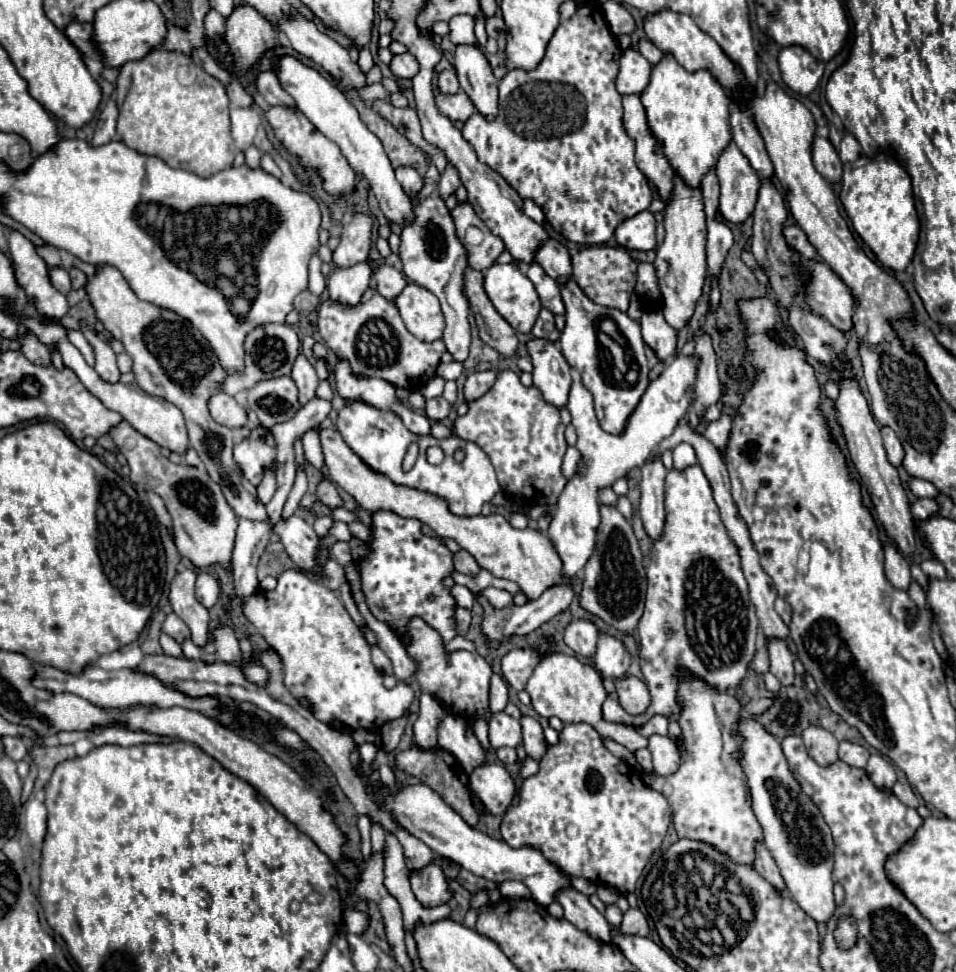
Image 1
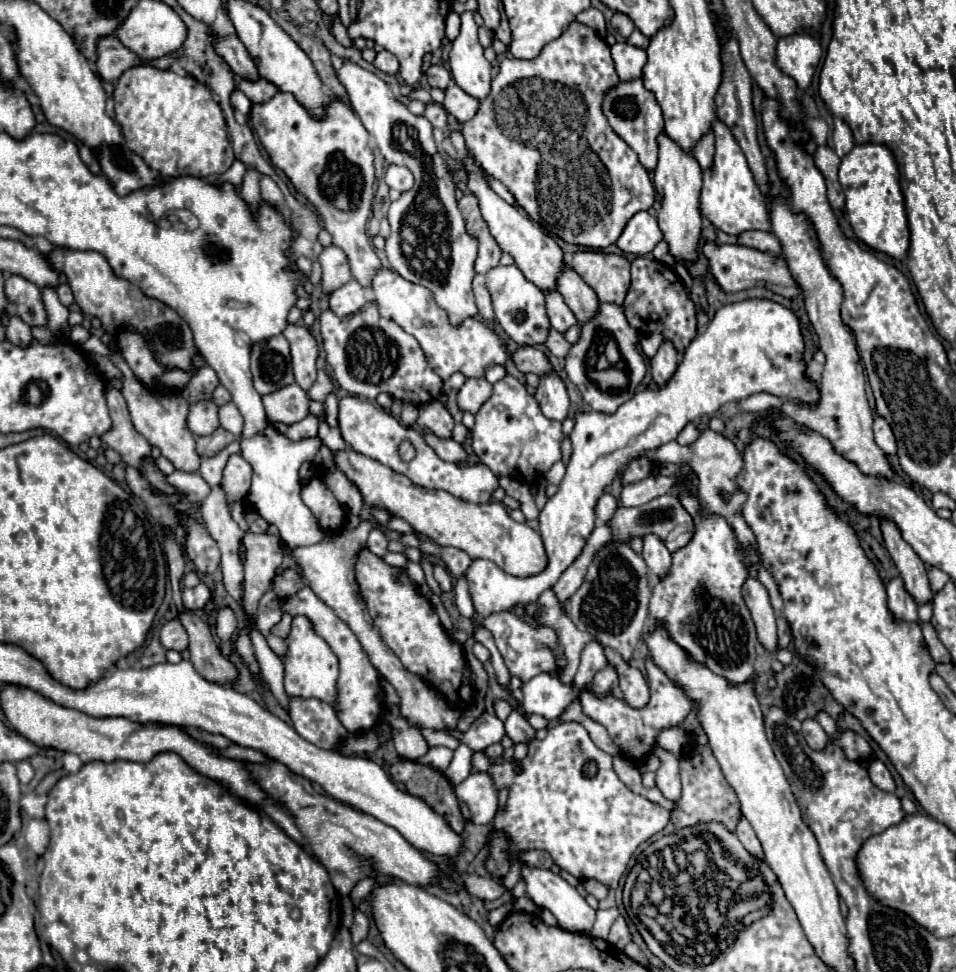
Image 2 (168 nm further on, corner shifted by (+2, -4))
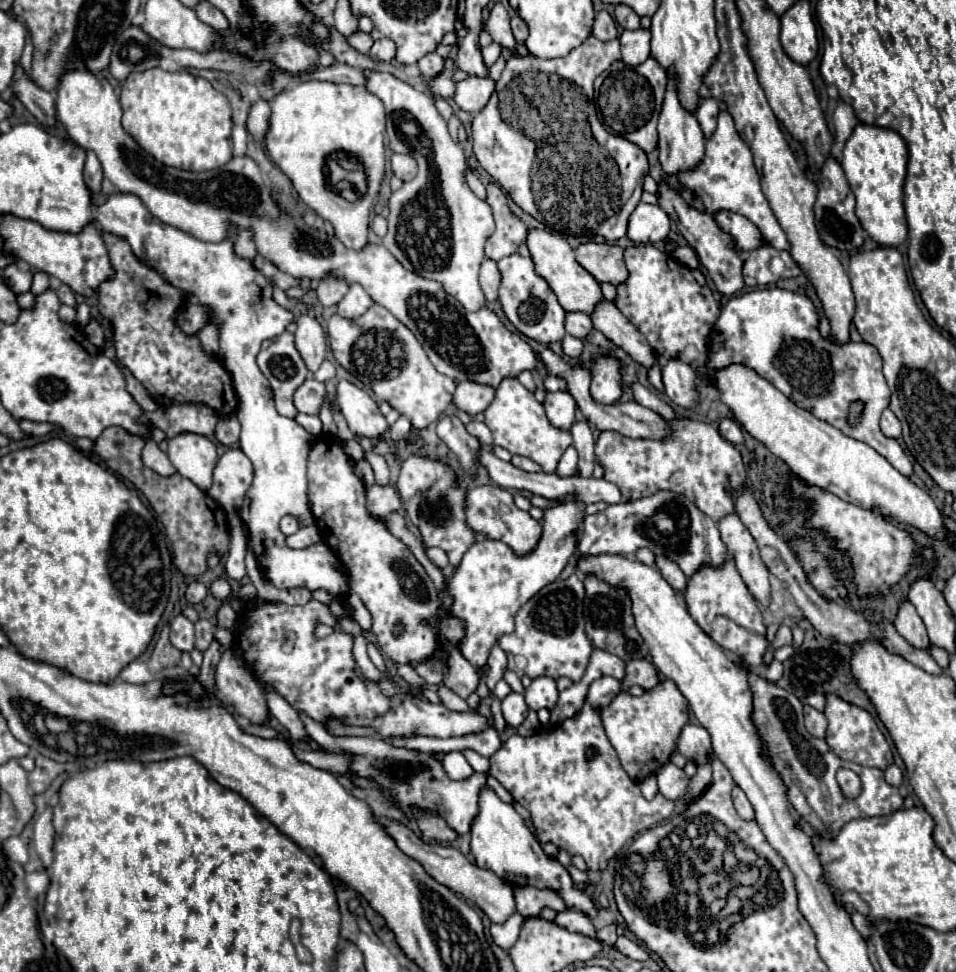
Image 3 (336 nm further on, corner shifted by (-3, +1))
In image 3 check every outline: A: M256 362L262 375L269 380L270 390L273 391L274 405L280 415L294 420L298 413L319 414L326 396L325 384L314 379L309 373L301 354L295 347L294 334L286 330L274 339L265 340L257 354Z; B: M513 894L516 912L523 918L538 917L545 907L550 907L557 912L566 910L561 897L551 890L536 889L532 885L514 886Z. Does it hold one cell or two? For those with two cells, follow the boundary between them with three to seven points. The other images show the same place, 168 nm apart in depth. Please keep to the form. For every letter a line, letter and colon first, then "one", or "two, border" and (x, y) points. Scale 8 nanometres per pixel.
A: two, border (310, 374), (295, 389), (291, 397), (292, 403), (298, 412)
B: one

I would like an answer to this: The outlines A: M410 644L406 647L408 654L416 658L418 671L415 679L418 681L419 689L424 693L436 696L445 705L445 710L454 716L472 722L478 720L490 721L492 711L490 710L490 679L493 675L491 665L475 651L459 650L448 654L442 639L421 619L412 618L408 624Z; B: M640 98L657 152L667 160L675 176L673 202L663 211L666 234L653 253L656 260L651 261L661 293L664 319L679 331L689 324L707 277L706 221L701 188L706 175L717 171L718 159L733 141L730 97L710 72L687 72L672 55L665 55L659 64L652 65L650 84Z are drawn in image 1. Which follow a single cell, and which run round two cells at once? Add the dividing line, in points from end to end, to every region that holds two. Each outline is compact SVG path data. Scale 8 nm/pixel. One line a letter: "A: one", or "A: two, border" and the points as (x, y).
A: one
B: two, border (675, 177), (687, 187), (700, 189)

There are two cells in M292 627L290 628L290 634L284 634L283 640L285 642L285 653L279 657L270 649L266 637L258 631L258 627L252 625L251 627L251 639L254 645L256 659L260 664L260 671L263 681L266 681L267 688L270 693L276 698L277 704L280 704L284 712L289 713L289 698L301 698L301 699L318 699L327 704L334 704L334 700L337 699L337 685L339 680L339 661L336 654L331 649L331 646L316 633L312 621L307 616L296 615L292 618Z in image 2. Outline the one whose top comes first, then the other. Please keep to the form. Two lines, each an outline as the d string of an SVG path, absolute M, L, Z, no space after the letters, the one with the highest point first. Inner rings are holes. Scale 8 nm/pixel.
M296 615L292 618L290 634L284 634L285 653L281 656L281 664L284 666L284 690L289 698L318 699L327 704L334 704L337 699L337 685L339 680L339 661L331 646L316 633L312 621L307 616Z
M253 625L251 627L251 639L256 659L260 664L260 678L266 681L267 688L276 698L277 704L280 704L284 712L289 713L289 696L284 690L284 666L281 664L281 657L270 649L266 637L258 631L258 627Z

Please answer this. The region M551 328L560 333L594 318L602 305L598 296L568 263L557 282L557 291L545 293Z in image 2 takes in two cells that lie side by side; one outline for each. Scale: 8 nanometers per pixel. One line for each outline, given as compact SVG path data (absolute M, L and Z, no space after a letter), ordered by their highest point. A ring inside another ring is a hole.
M568 263L557 282L557 292L564 298L564 302L578 319L579 325L590 322L598 314L602 305L598 301L596 292Z
M557 291L548 292L545 293L545 297L547 315L552 329L560 333L566 333L568 329L578 323L578 319L576 319L572 310L568 308L560 293Z

